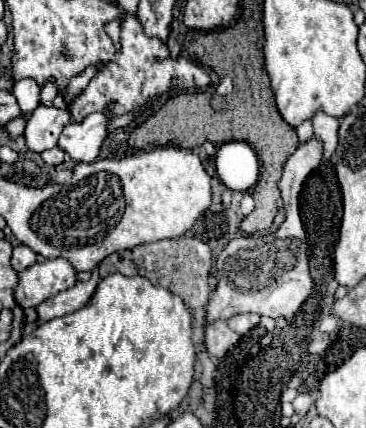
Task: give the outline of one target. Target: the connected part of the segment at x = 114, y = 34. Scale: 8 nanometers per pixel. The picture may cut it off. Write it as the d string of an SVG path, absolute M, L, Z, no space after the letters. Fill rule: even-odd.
M120 18L110 20L110 22L106 22L106 26L104 26L104 30L106 30L108 36L112 38L116 50L120 50L120 26L122 26L122 20L120 20Z

